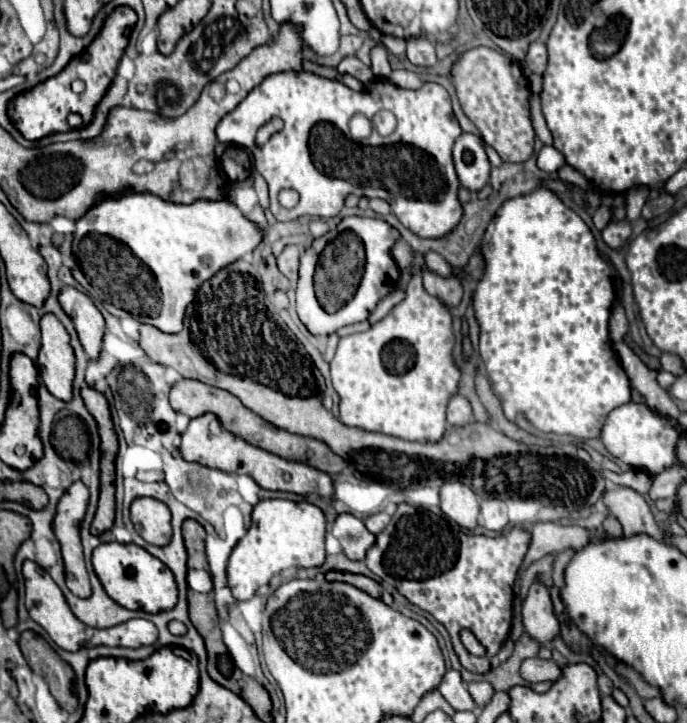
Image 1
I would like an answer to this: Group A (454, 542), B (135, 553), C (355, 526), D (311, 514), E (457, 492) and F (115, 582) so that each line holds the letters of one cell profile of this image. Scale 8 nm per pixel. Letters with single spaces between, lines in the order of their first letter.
A
B F
C
D
E

